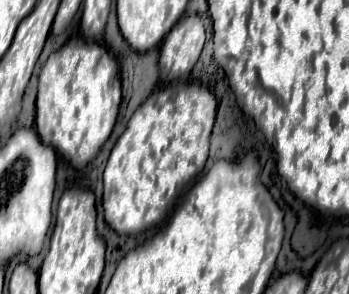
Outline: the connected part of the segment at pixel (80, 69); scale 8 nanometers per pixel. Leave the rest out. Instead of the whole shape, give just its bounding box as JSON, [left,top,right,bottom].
[36,38,120,168]

